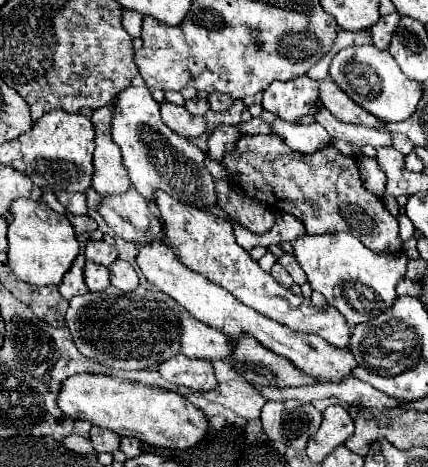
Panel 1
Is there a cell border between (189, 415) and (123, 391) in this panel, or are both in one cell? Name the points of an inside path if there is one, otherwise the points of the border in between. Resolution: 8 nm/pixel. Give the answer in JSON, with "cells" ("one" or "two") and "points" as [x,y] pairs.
{"cells":"one","points":[[182,418]]}

